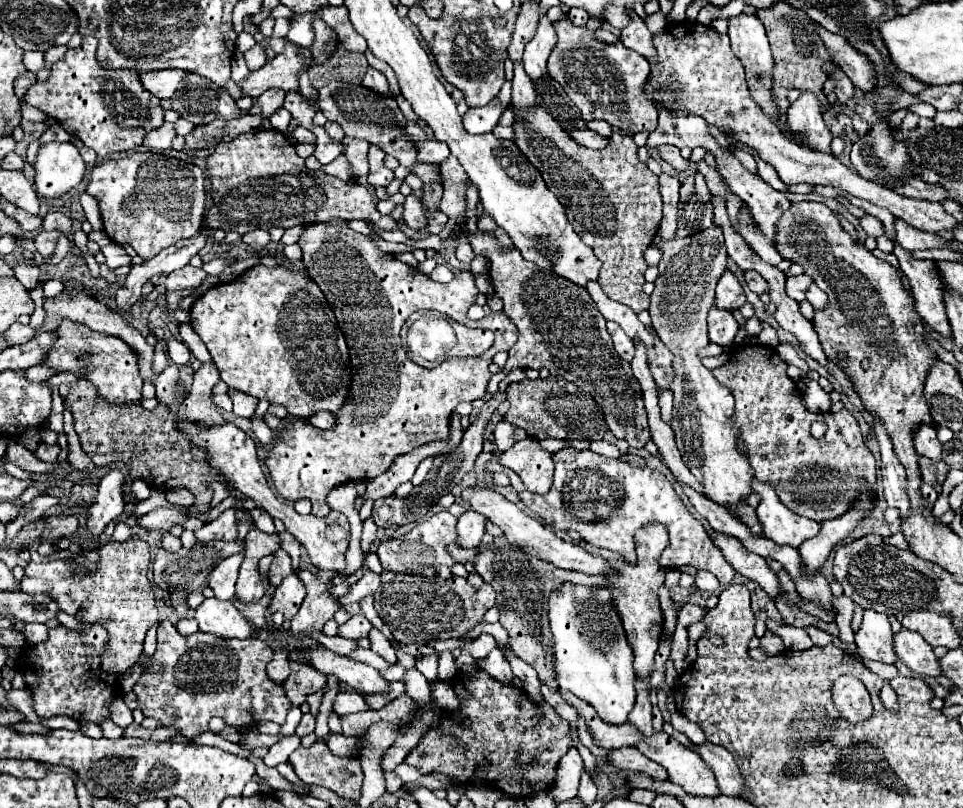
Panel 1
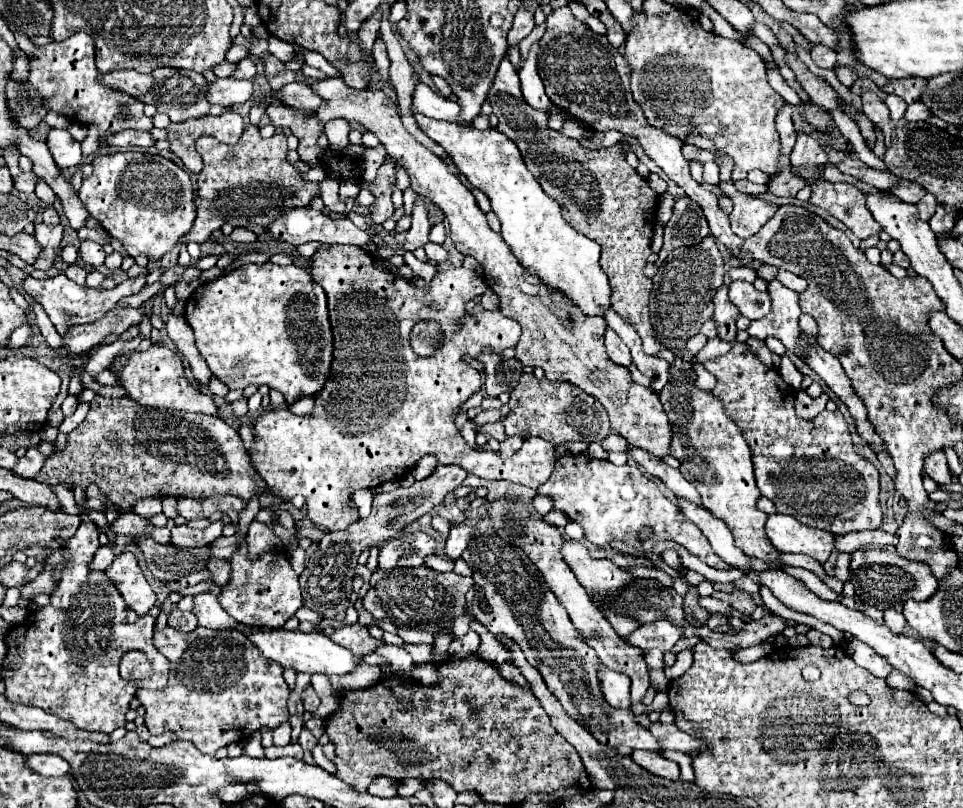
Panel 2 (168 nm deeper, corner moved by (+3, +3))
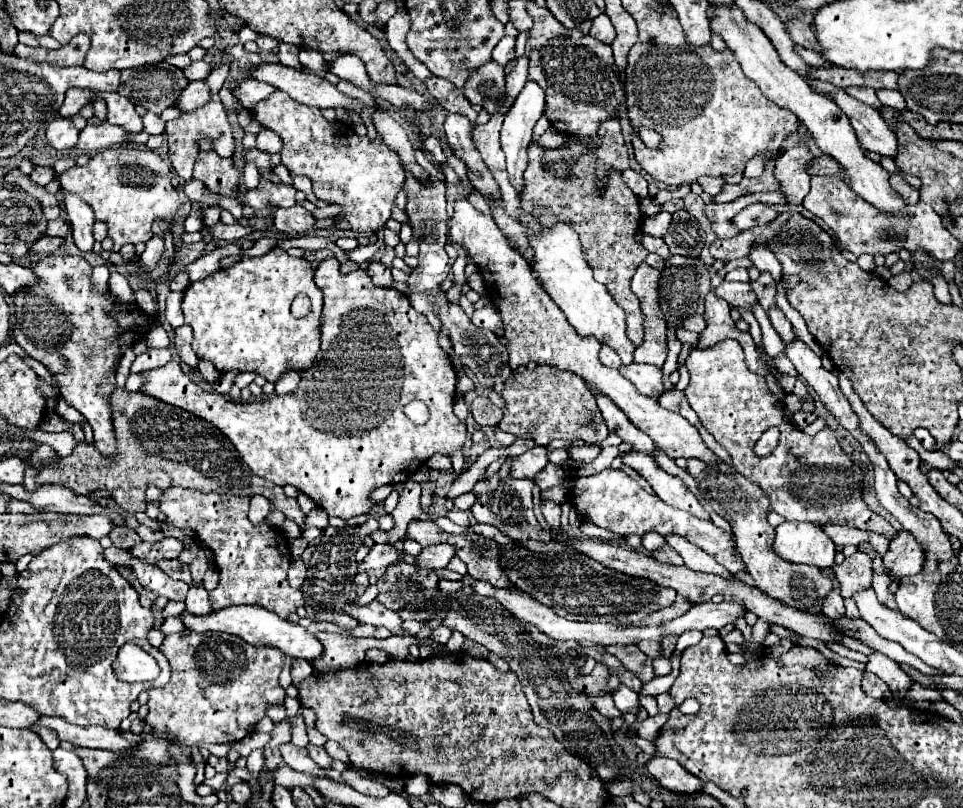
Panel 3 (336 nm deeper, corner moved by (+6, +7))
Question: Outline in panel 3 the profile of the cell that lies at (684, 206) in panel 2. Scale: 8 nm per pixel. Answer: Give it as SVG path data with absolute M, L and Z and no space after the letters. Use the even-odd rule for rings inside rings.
M682 208L674 212L672 224L664 236L664 242L668 244L672 254L700 256L700 250L704 248L704 242L706 242L706 234L700 222L688 210Z

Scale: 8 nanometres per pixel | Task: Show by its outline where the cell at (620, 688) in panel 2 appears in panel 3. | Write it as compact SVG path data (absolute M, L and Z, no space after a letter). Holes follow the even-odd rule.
M620 684L614 692L612 692L612 698L614 698L614 704L620 712L632 712L636 714L640 710L640 704L638 704L638 694L634 690L630 690L628 686Z

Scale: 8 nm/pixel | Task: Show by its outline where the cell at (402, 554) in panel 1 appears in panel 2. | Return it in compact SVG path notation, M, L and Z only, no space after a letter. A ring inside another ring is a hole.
M413 532L397 540L389 540L379 550L379 568L417 568L423 566L423 558L435 552L435 540L425 532Z

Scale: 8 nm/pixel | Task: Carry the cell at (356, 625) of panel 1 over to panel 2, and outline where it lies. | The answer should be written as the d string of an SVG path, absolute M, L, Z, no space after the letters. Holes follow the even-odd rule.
M361 624L337 628L329 638L331 638L335 644L341 644L343 648L347 648L353 656L359 656L359 660L361 660L363 656L375 652L379 646L385 644L385 642L379 640L379 638L371 638L367 626L361 626Z

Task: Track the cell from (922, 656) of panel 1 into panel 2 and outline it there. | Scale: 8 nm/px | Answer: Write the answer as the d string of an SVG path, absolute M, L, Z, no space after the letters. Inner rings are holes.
M895 608L885 610L885 612L883 612L883 620L885 620L885 624L887 624L893 632L897 632L897 634L901 634L903 628L905 628L905 624L907 624L905 618L903 618L903 614L897 612Z

